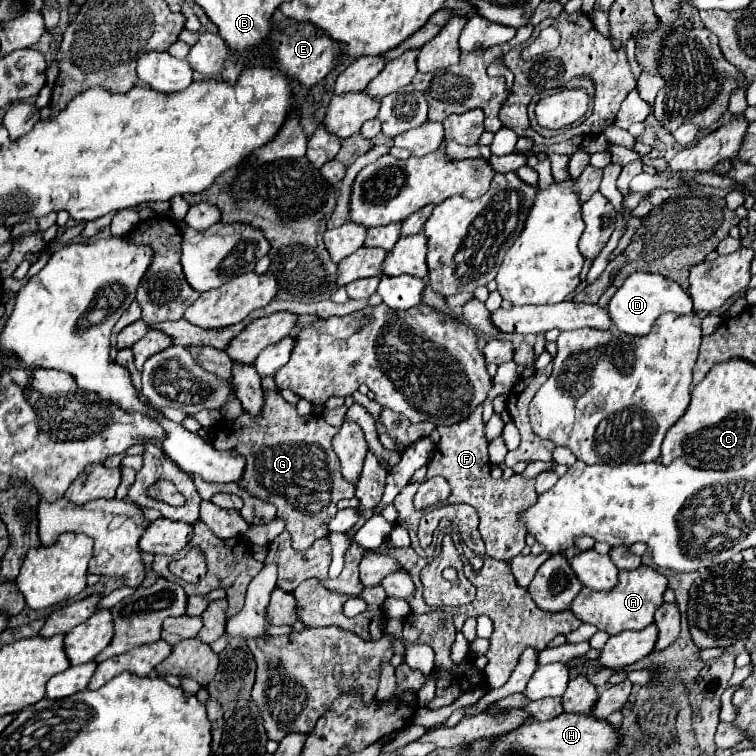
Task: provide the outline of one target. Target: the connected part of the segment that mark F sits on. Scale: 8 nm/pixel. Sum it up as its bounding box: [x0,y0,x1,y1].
[427,407,535,561]

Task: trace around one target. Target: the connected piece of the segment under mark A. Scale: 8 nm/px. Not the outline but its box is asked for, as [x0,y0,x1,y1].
[571,565,667,635]

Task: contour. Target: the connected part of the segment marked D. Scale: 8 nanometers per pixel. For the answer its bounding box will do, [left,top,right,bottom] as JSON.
[607,273,693,335]

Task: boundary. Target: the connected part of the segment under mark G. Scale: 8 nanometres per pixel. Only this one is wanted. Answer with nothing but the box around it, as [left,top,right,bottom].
[211,391,355,549]

